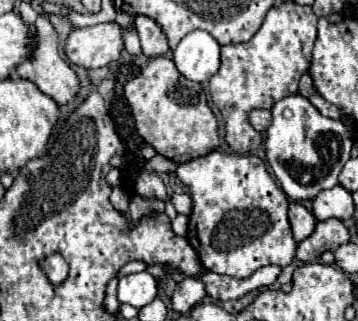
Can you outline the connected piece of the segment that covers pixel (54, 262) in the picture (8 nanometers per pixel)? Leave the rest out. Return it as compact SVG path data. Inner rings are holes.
M50 253L46 259L44 259L44 273L46 277L50 279L52 285L62 285L66 281L64 273L68 273L68 265L64 261L64 257L60 253Z

